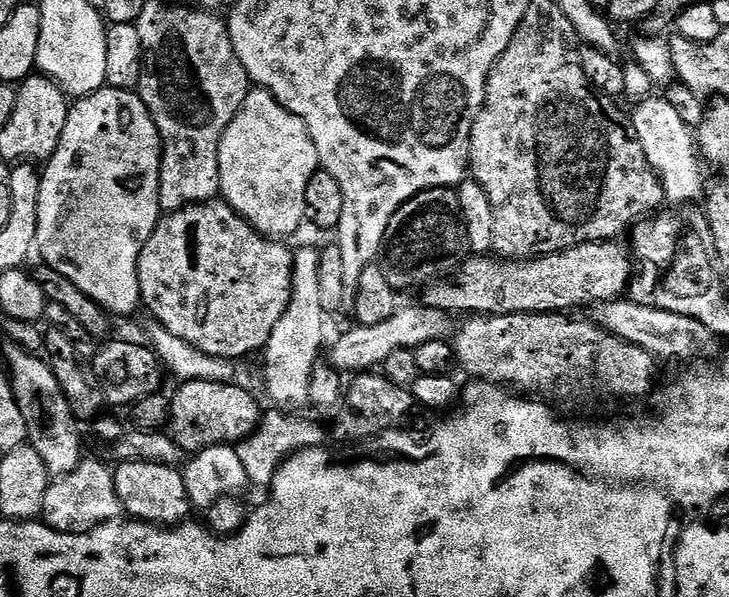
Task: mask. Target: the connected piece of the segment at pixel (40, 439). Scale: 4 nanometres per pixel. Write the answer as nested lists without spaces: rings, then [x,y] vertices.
[[[13,342],[5,343],[4,360],[12,393],[18,402],[18,410],[22,410],[22,418],[26,418],[28,440],[32,448],[42,454],[42,462],[46,462],[49,477],[65,476],[80,465],[80,428],[77,418],[71,413],[70,404],[66,402],[62,388],[58,384],[54,370],[43,355],[28,352]]]

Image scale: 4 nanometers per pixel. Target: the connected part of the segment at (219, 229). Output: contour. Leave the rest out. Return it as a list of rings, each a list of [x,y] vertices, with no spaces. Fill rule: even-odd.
[[[205,202],[202,204],[189,204],[187,208],[182,208],[178,212],[169,212],[158,223],[154,234],[144,243],[144,249],[140,252],[140,261],[138,262],[138,282],[140,283],[140,299],[143,307],[152,311],[151,319],[162,325],[174,338],[182,338],[182,342],[190,342],[202,354],[210,354],[214,358],[240,361],[242,356],[248,356],[251,352],[258,353],[267,346],[268,339],[278,325],[278,320],[286,312],[287,304],[291,300],[292,292],[292,263],[293,249],[288,249],[287,243],[281,242],[276,238],[265,238],[248,223],[244,217],[236,213],[231,206],[223,202]]]

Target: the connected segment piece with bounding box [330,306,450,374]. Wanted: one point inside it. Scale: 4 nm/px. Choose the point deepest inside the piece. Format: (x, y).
(362, 348)

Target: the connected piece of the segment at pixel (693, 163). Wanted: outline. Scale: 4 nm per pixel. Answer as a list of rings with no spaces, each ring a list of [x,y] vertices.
[[[663,95],[652,96],[649,100],[642,101],[633,110],[632,116],[630,112],[630,122],[634,126],[636,137],[646,154],[648,164],[660,178],[665,197],[669,201],[673,200],[673,205],[676,206],[696,202],[699,196],[701,199],[706,192],[706,183],[704,184],[704,176],[700,173],[702,164],[694,147],[694,132],[685,122],[682,122],[681,115],[674,106]]]

